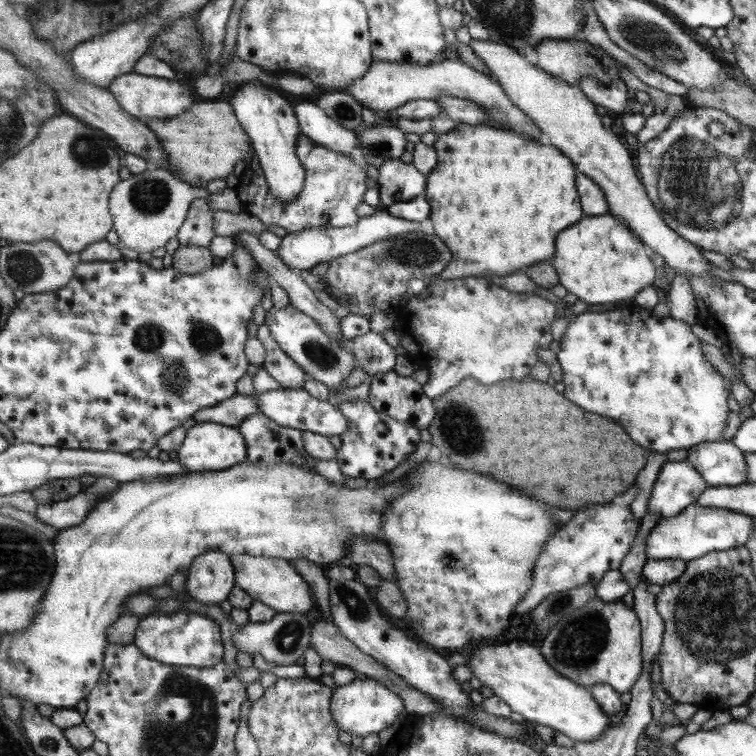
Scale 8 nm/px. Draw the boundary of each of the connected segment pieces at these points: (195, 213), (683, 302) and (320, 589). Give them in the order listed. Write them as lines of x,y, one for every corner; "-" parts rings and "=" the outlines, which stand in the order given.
204,198
193,200
184,220
185,226
182,226
181,233
178,234
179,244
209,247
214,239
214,213
=
676,274
670,285
670,298
663,309
674,320
680,320
690,326
699,322
698,308
687,276
=
306,558
294,560
294,568
306,582
310,583
310,586
313,586
314,597
318,601
317,609
320,610
319,616
326,622
334,622
330,616
330,584
325,568

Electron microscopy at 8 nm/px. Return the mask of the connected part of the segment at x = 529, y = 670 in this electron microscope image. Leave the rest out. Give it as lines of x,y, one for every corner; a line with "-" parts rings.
510,642
504,646
484,646
465,650
470,656
468,666
482,686
494,691
494,695
510,706
511,712
522,715
525,721
548,726
562,732
573,741
596,740
610,727
604,708
593,698
592,690
560,675
542,654
526,642

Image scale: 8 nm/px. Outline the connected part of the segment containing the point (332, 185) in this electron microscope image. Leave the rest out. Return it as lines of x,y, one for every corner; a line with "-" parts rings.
300,133
297,140
297,156
306,168
306,185
295,202
279,202
269,190
260,160
251,153
247,167
239,177
234,190
238,194
244,213
258,218
264,225
280,226
288,233
298,233
314,228
344,228
358,221
356,206
361,205
366,192
366,172
356,166
348,155
320,146
314,139

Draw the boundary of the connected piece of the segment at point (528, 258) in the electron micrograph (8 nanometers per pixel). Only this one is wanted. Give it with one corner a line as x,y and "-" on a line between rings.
457,123
450,131
439,132
436,142
433,144
437,153
437,164
434,170
428,176
428,190
425,198
430,204
431,222
433,223
433,234
442,239
452,251
452,260
444,270
438,275
438,278
457,279
462,277
482,277
492,273
494,275
506,275
519,272
520,269
536,265
540,261
552,260
554,254
554,242
556,234
572,224
580,221
582,218
582,209
580,208
581,196
576,192
577,175
574,170
572,160
562,154
558,147
552,145
538,144
538,141
524,137
514,130
498,128
495,125
470,125

